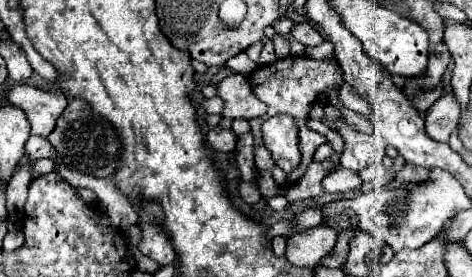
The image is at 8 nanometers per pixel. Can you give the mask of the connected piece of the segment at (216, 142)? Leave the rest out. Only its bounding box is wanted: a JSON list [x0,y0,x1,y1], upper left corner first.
[207,127,237,153]

